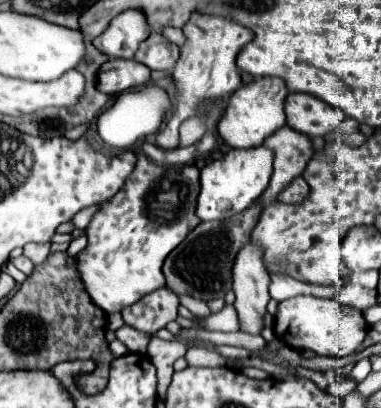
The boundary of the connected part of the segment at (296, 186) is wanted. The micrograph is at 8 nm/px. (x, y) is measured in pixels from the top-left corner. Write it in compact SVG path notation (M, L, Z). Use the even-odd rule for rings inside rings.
M298 176L284 192L280 192L278 200L284 204L302 204L308 198L308 194L310 194L310 186L306 184L306 180L302 180L302 176Z

